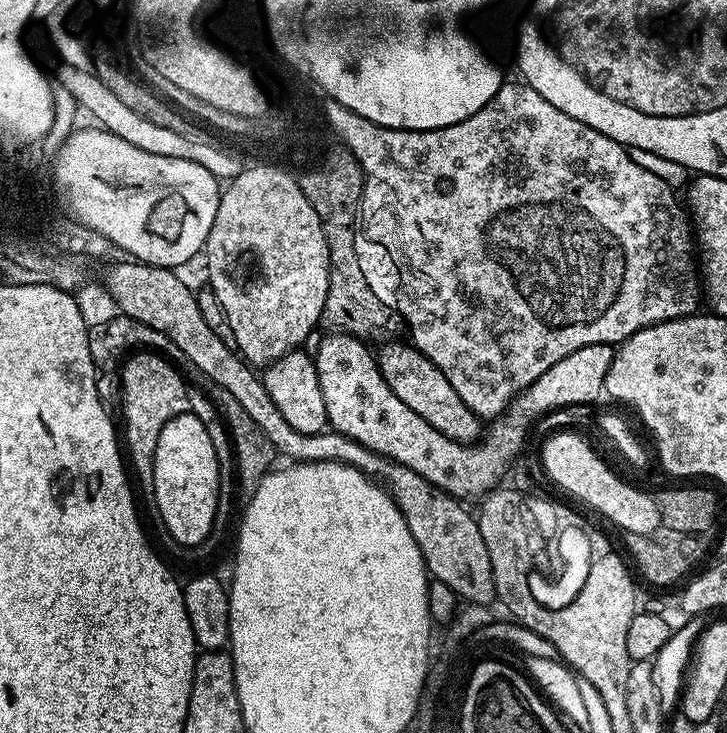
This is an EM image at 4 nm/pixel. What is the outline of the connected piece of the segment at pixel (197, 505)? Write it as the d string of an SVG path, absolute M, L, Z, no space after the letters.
M192 411L170 418L158 434L158 450L154 450L155 511L160 511L164 528L180 544L195 549L211 533L218 510L219 494L218 454L206 426Z

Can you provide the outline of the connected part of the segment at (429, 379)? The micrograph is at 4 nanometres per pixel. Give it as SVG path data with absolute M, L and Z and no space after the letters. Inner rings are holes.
M390 340L383 343L380 352L378 350L376 354L380 373L386 384L390 386L390 390L405 402L410 410L414 410L420 417L425 418L430 426L434 426L452 440L460 444L479 441L482 436L481 417L469 410L458 396L458 392L450 385L449 379L417 350L415 345L408 342L402 344L398 341Z

